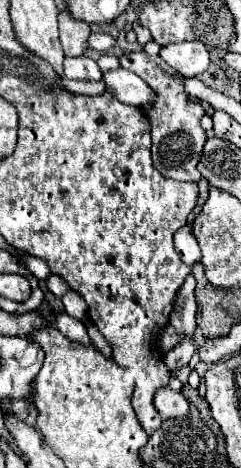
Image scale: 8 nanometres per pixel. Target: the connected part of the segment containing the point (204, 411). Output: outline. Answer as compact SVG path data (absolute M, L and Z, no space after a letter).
M188 384L182 388L182 394L188 398L188 402L192 402L198 410L200 410L200 414L202 414L202 418L204 420L208 420L210 418L210 408L208 408L208 404L200 398L200 394L198 394L198 390L194 390L194 388L190 388Z

